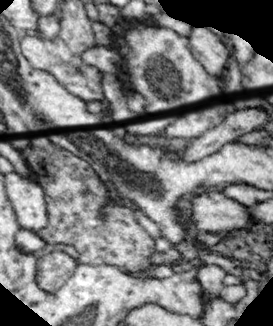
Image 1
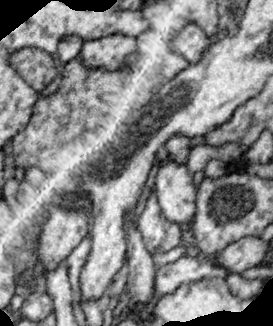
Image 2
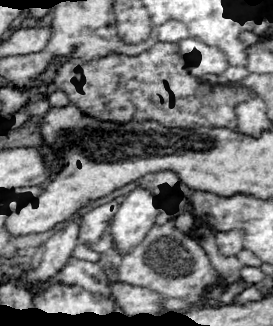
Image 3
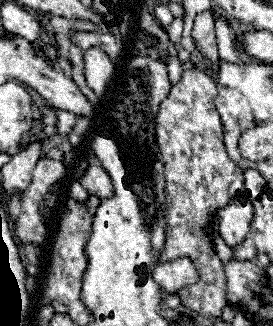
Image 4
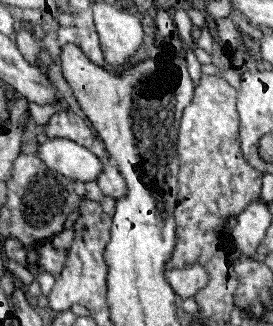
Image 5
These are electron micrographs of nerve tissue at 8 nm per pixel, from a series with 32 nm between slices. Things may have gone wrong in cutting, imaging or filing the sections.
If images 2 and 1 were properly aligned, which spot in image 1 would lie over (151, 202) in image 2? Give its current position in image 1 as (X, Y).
(176, 130)

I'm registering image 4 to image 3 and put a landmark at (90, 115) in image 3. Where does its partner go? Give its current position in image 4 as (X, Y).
(158, 107)

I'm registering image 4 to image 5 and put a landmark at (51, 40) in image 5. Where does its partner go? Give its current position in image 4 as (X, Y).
(76, 46)

